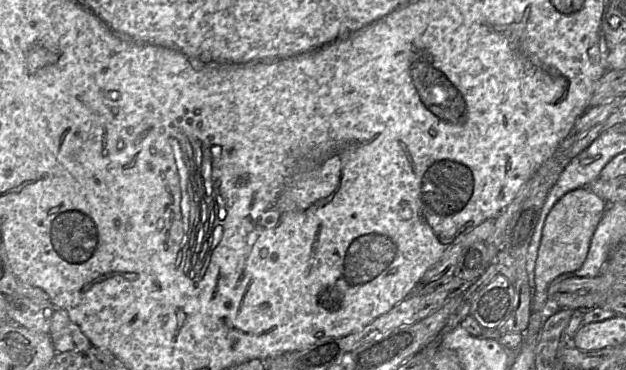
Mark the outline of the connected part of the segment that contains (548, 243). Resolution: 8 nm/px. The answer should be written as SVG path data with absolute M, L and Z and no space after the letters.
M587 188L565 194L552 208L544 224L535 268L533 311L543 313L544 321L561 309L548 295L550 284L560 275L579 269L584 263L592 236L608 203Z

